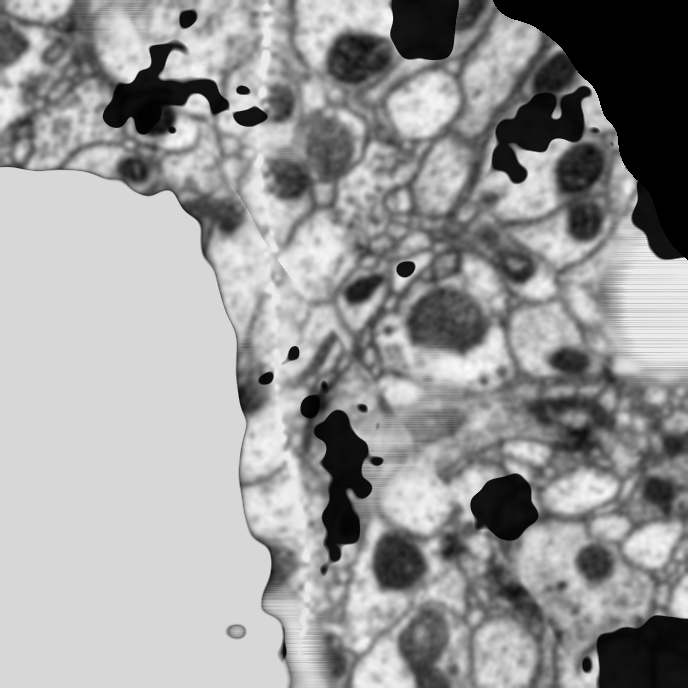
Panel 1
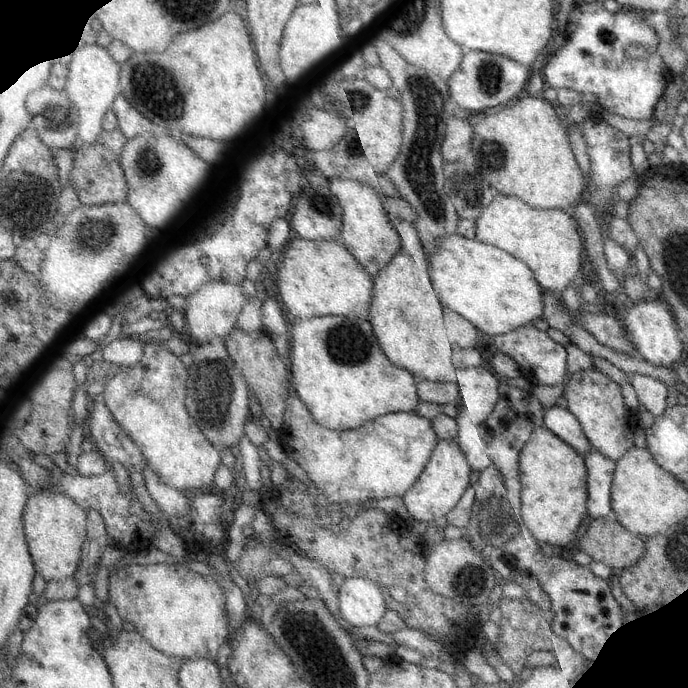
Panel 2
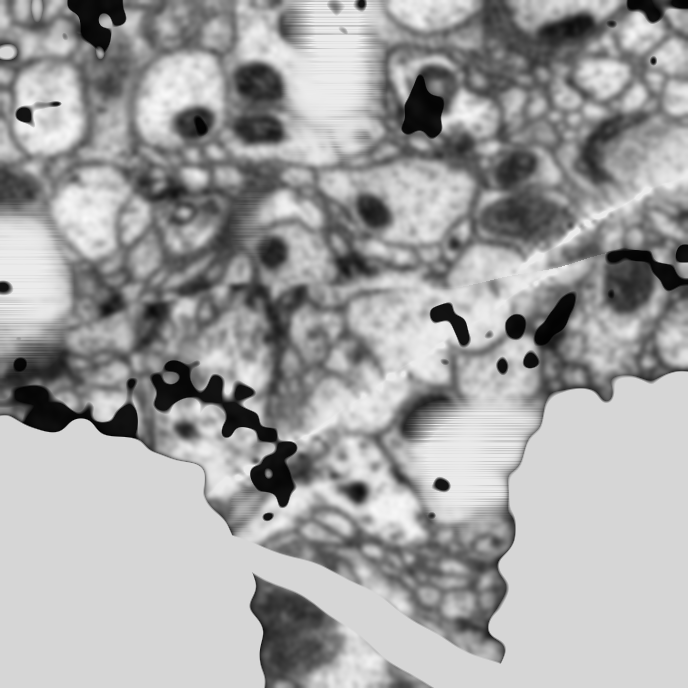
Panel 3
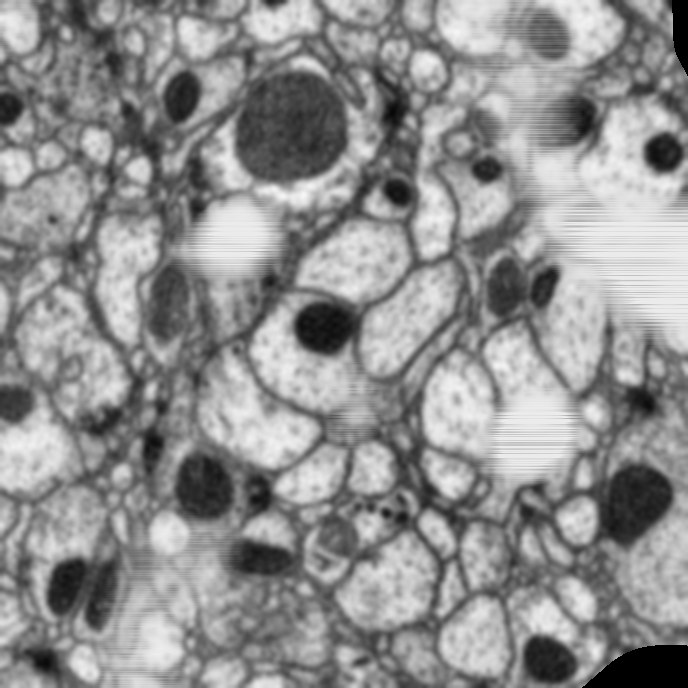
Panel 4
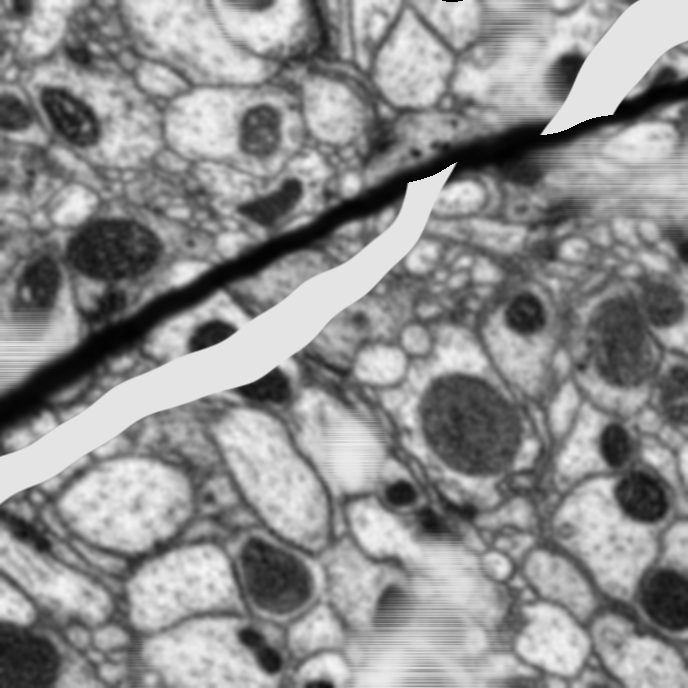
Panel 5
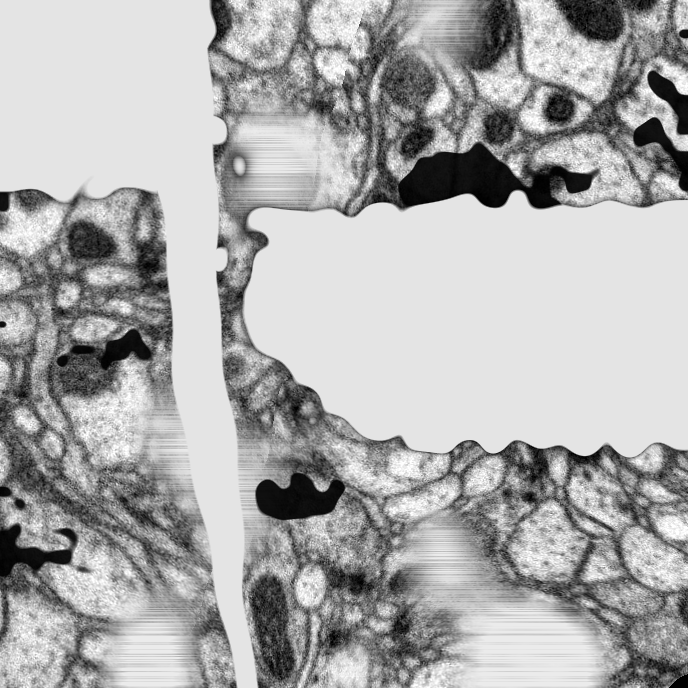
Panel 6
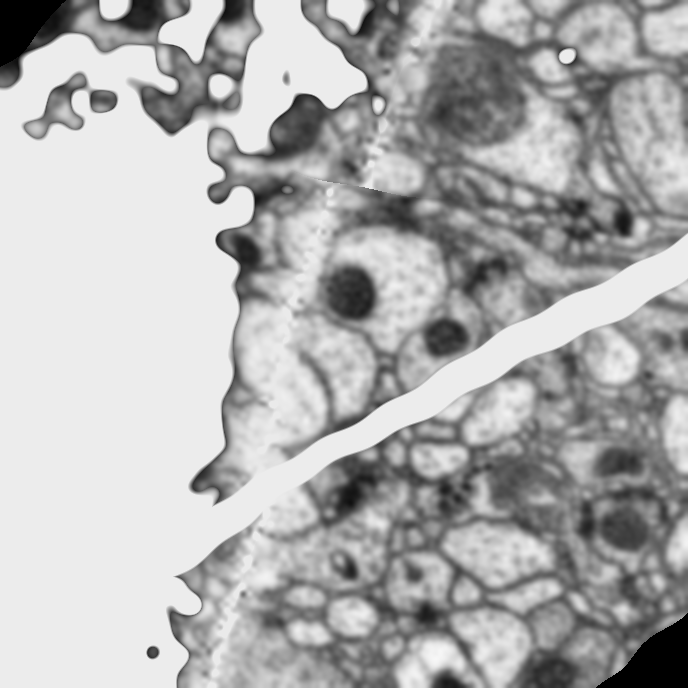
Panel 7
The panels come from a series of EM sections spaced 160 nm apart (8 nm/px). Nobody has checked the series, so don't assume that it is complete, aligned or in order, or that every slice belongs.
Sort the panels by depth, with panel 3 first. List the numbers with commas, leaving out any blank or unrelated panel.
3, 7, 6, 2, 4, 5, 1

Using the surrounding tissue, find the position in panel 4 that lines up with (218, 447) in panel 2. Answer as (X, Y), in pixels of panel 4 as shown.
(148, 332)

